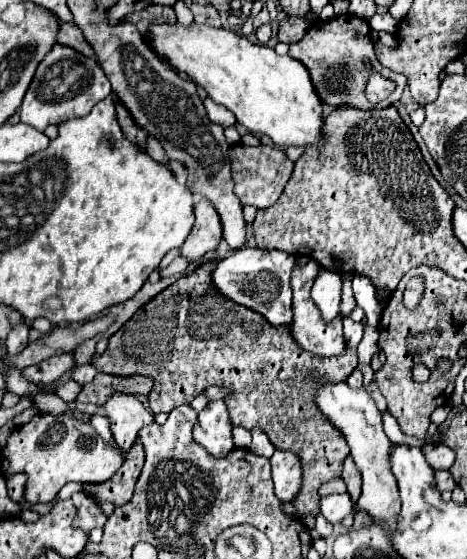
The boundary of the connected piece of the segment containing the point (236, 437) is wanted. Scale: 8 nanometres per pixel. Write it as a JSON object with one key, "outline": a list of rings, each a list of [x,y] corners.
{"outline":[[[233,427],[233,443],[237,447],[249,447],[251,445],[251,433],[243,427]]]}

